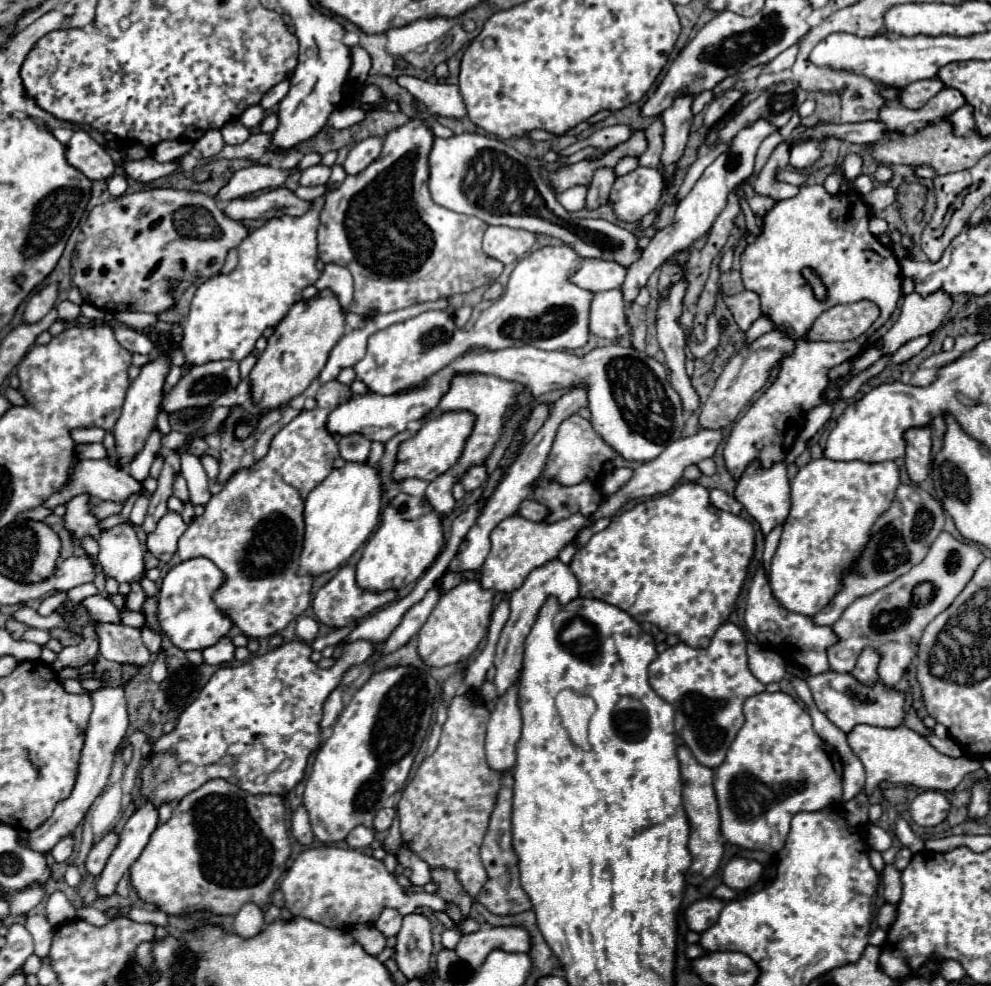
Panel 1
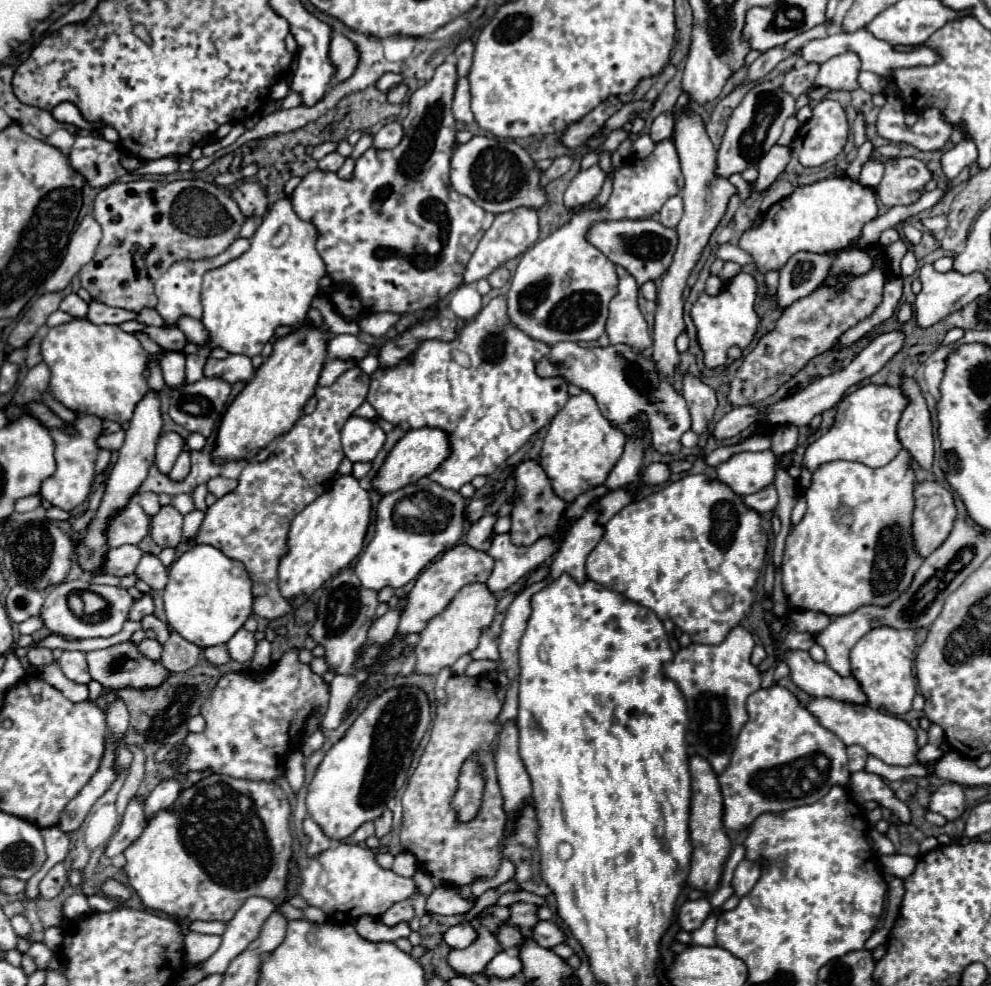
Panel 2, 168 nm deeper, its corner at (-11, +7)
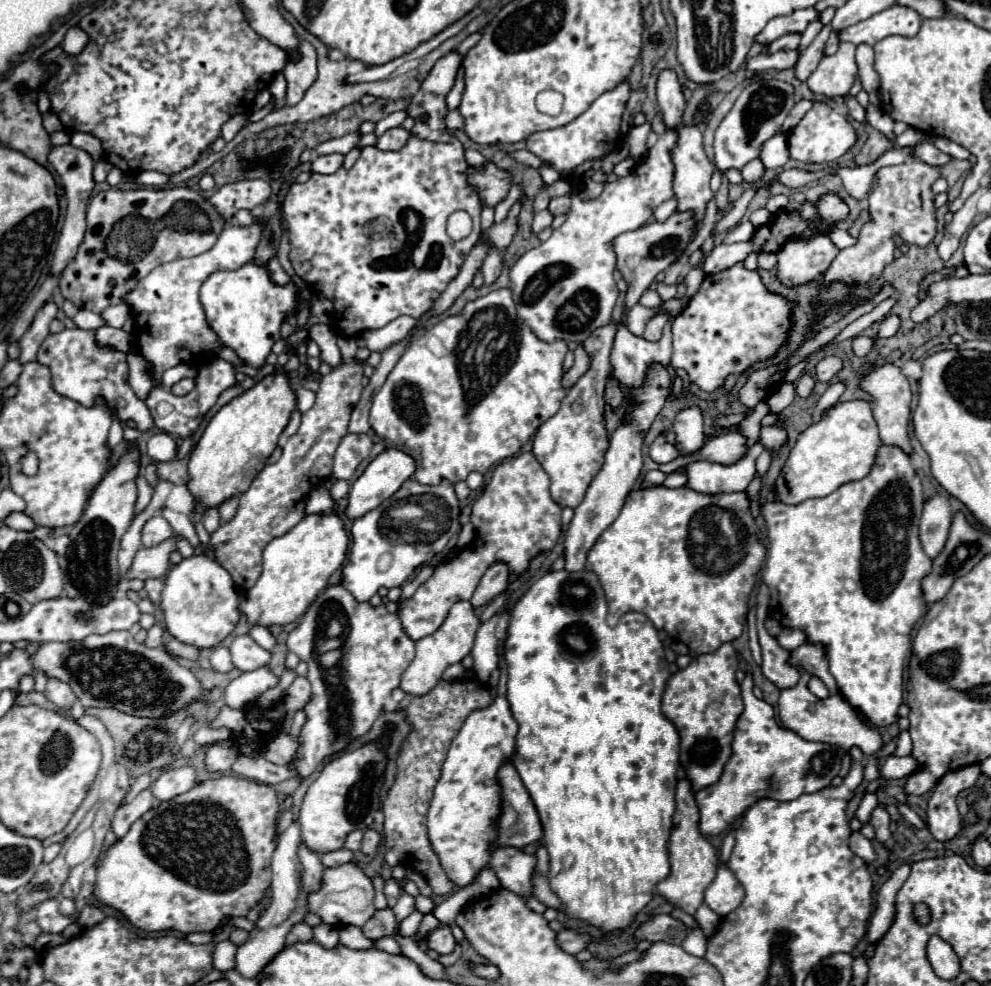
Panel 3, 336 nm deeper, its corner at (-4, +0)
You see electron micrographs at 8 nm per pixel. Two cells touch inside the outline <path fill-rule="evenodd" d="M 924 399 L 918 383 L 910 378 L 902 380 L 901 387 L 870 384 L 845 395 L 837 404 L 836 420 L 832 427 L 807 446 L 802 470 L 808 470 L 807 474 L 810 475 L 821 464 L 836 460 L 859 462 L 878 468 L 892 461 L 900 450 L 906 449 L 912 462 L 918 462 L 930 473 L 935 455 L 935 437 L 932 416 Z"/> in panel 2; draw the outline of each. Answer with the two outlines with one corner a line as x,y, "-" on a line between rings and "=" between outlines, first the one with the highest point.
914,379
902,380
901,388
910,403
898,423
898,439
902,442
903,449
910,453
912,462
918,462
930,473
935,455
932,416
=
888,384
862,386
845,395
837,404
836,420
832,427
807,446
802,470
808,470
807,474
810,475
821,464
836,460
859,462
872,468
885,466
903,449
898,439
898,423
909,403
901,387

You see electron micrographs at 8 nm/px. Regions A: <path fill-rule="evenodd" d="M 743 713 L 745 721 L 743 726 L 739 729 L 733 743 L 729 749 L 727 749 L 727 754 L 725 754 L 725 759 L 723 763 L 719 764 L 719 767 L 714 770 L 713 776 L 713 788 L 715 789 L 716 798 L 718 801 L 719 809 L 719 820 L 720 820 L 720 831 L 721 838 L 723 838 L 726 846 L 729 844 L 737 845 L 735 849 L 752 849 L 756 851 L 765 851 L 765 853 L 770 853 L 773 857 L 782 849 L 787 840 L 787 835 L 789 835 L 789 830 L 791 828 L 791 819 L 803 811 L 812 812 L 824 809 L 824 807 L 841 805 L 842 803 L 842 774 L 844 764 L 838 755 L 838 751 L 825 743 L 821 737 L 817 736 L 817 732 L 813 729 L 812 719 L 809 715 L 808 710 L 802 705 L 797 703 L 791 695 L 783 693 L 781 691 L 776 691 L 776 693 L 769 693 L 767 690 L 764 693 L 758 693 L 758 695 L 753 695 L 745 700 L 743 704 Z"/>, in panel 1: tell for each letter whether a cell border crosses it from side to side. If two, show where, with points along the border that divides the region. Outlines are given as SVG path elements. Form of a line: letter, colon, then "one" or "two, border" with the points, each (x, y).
A: one

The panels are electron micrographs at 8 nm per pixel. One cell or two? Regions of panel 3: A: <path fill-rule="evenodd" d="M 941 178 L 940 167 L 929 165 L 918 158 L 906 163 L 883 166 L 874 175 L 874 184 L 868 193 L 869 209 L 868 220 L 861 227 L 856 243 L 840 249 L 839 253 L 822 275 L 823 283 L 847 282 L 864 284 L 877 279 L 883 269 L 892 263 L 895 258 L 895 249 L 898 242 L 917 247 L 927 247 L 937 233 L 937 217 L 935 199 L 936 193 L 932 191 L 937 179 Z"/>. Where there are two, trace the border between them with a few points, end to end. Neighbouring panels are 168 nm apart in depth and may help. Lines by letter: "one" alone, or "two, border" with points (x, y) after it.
A: one

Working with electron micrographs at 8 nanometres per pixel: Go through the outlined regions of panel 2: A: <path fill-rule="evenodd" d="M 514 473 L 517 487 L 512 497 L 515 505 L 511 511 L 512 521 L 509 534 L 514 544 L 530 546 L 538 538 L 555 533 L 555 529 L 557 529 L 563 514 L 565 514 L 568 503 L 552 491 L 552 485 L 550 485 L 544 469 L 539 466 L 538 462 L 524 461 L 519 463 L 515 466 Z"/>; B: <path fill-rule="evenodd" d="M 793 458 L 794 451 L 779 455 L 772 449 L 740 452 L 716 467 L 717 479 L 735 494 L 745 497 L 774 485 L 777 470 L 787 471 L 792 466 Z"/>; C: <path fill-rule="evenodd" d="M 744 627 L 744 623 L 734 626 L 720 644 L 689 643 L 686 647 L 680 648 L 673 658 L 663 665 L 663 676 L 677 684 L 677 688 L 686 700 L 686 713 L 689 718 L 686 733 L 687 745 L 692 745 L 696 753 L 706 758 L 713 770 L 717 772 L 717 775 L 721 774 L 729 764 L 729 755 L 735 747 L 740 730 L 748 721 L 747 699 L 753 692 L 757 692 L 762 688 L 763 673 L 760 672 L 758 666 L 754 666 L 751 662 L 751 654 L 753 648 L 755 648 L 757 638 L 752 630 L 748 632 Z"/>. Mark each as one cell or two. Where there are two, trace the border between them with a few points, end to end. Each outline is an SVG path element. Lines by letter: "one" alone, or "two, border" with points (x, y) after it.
A: one
B: one
C: one

